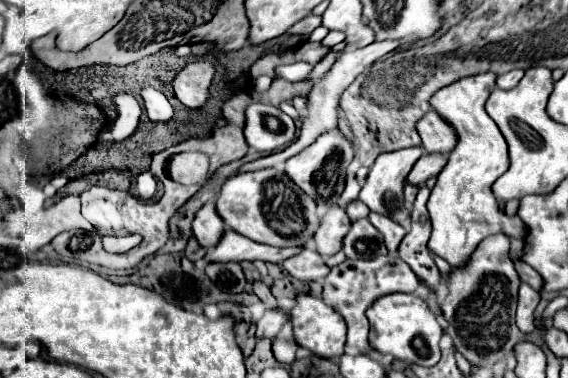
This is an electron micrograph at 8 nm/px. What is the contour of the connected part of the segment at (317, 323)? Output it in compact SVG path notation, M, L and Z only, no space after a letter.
M299 295L295 307L291 309L291 325L293 325L293 337L295 343L309 349L315 355L321 357L339 357L345 347L345 319L329 305L323 303L323 299L313 295Z

